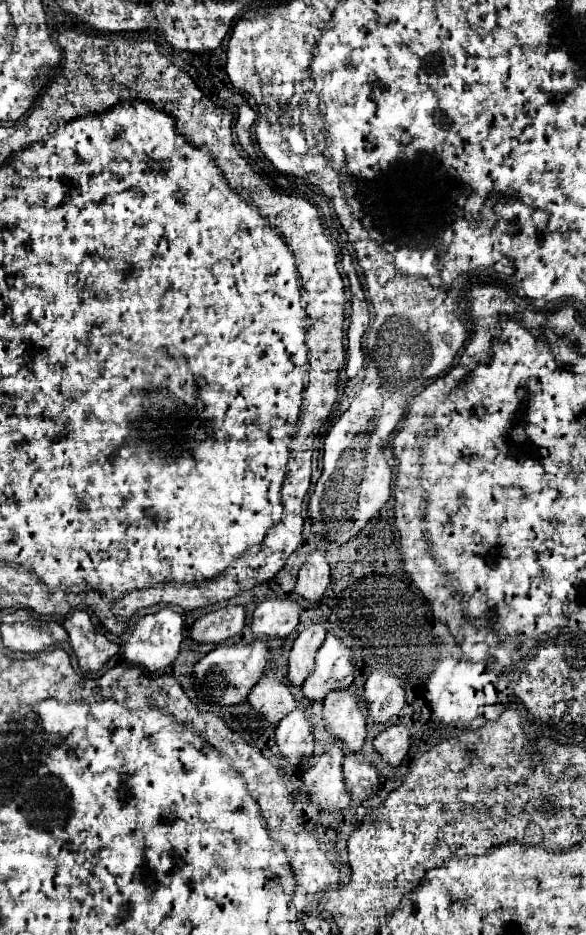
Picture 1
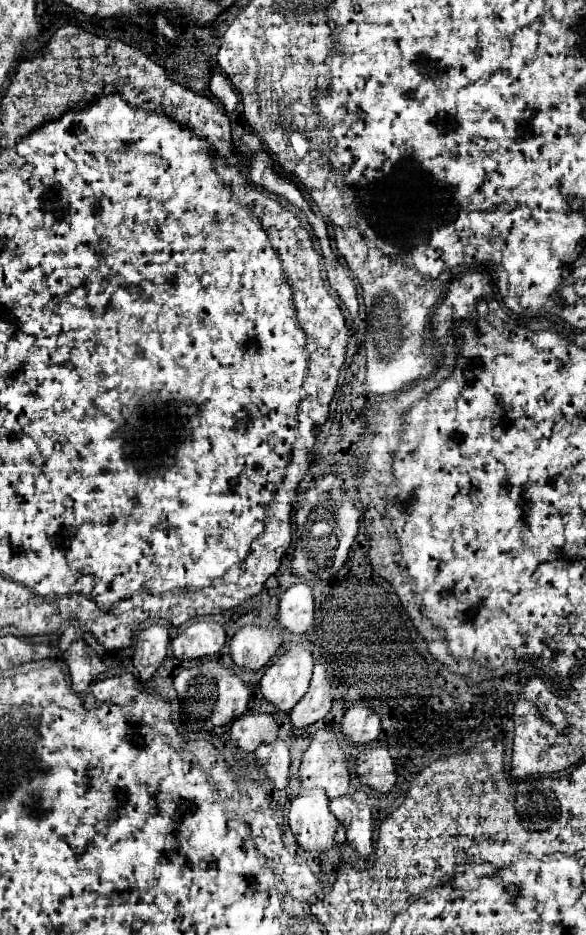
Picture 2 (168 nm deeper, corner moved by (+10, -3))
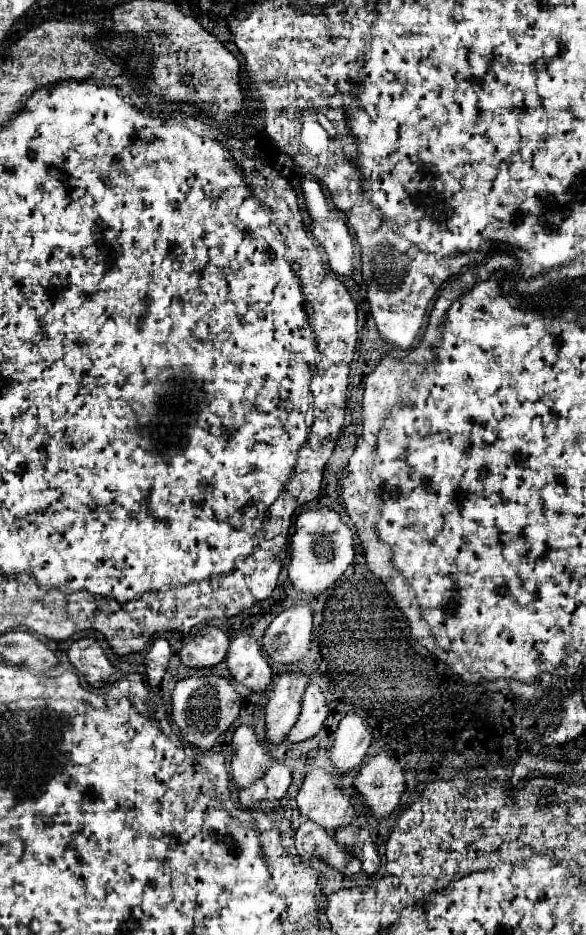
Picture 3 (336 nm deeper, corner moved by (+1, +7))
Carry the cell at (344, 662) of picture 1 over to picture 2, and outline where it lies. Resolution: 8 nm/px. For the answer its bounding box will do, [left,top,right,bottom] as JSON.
[289,664,333,728]

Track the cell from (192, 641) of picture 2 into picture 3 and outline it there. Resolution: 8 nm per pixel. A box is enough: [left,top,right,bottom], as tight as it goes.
[180,626,230,668]

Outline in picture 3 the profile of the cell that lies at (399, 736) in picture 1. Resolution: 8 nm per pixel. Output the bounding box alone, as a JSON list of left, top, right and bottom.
[354,750,404,820]

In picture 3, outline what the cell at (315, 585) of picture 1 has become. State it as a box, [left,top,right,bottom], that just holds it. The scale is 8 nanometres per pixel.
[262,598,314,664]

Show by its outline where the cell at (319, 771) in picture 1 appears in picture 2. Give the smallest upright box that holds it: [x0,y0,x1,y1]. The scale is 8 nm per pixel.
[289,790,347,852]

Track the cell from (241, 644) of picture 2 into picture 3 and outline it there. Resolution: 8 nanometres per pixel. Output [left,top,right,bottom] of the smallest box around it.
[226,634,272,692]

